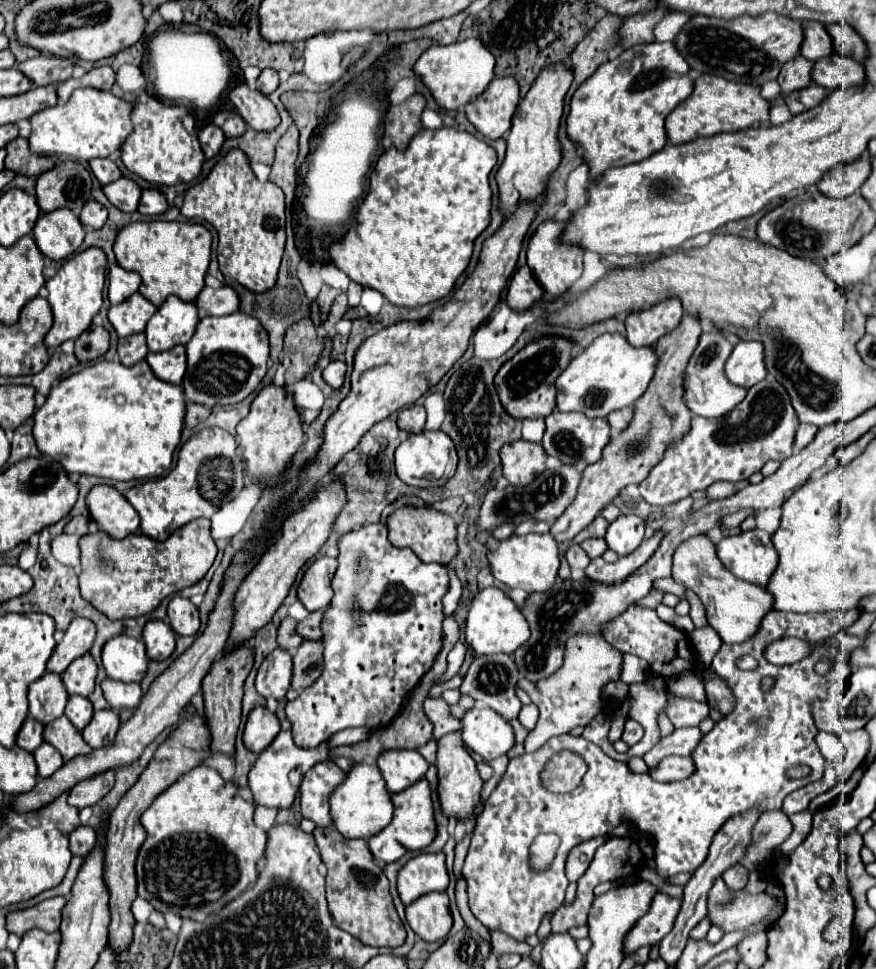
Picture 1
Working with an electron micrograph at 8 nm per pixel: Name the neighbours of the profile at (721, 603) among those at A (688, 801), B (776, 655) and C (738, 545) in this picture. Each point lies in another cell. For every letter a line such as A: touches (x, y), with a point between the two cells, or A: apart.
A: touches (750, 634)
B: apart
C: touches (734, 573)

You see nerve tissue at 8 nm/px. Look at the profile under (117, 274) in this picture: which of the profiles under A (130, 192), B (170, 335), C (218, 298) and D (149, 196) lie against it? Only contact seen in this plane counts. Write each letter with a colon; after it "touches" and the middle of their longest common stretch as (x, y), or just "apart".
A: apart
B: apart
C: apart
D: apart

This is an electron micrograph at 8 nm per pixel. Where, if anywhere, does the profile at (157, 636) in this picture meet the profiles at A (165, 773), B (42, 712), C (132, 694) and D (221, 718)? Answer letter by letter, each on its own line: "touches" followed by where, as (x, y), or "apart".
A: apart
B: apart
C: apart
D: apart

